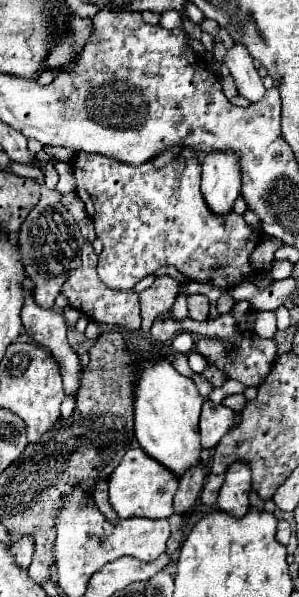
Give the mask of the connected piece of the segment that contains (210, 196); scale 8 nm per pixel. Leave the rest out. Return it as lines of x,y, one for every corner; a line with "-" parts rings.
231,153
203,157
201,193
215,215
227,215
239,197
239,159

